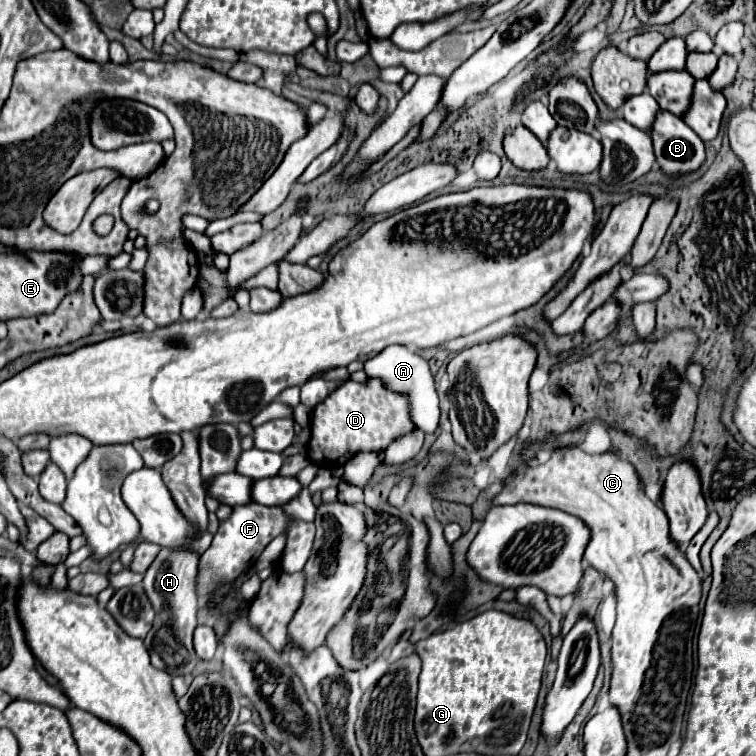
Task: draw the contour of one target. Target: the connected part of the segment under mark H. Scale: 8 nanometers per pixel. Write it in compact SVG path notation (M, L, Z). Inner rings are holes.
M161 549L157 559L151 563L143 577L145 593L155 609L155 623L145 637L145 647L151 655L153 667L167 671L169 675L189 675L197 665L197 655L193 649L193 631L197 627L197 609L199 601L195 595L195 575L197 575L197 561L199 557L187 549L171 551Z

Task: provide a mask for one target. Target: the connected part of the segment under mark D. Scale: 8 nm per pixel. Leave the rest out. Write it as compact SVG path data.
M369 379L369 383L347 381L333 391L323 403L313 409L311 415L311 441L309 459L321 467L335 467L349 461L359 451L387 449L393 439L411 431L409 403L405 397L389 393L381 381Z

